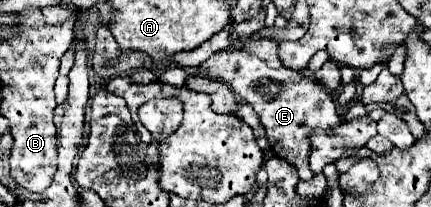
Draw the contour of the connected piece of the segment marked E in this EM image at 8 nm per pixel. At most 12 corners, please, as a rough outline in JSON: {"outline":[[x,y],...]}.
{"outline":[[248,43],[200,65],[262,119],[302,181],[308,133],[340,121],[332,95]]}

